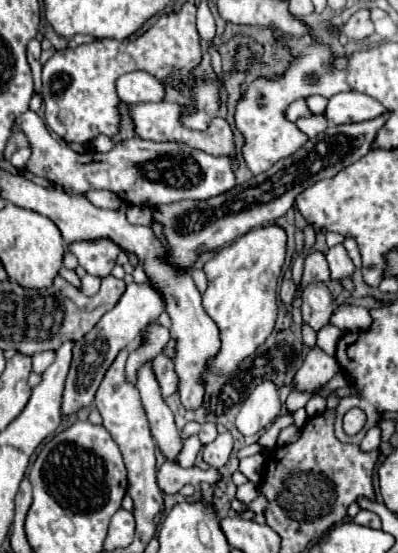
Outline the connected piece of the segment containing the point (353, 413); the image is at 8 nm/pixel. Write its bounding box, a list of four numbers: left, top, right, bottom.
[343,408,365,435]

